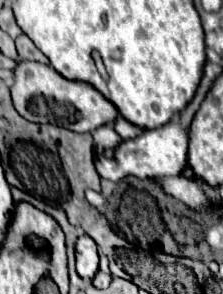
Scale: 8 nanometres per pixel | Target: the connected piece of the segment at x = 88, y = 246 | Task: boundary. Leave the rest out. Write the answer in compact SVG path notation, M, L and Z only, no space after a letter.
M81 234L77 238L75 258L77 258L77 274L81 278L93 278L99 268L99 254L97 254L97 246L91 236Z

